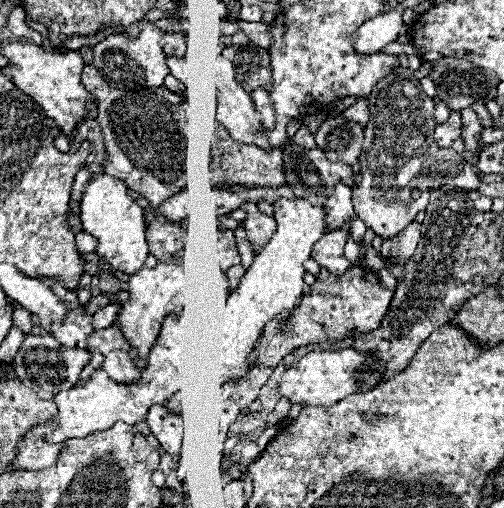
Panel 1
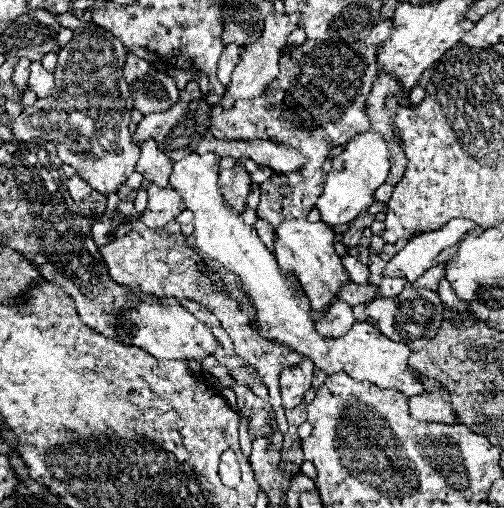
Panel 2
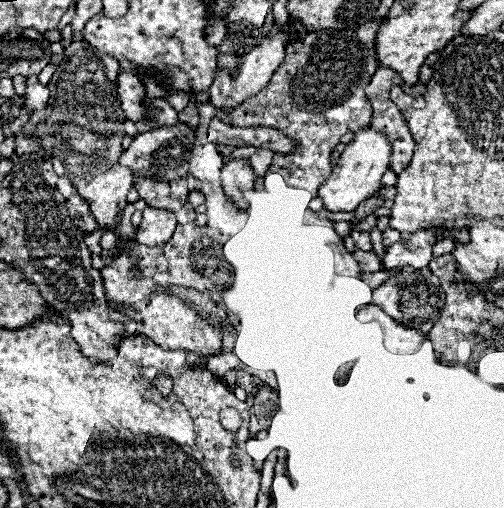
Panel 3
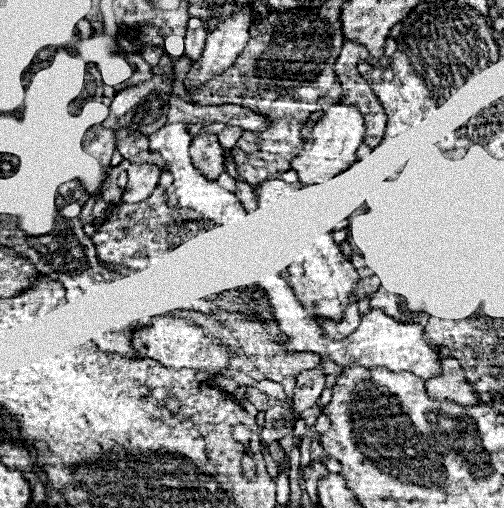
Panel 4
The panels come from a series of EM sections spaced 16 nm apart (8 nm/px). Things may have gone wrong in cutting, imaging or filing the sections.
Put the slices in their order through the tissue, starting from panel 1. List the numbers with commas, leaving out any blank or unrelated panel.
1, 2, 4, 3

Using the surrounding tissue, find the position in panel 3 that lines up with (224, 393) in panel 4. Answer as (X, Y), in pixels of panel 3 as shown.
(215, 375)

